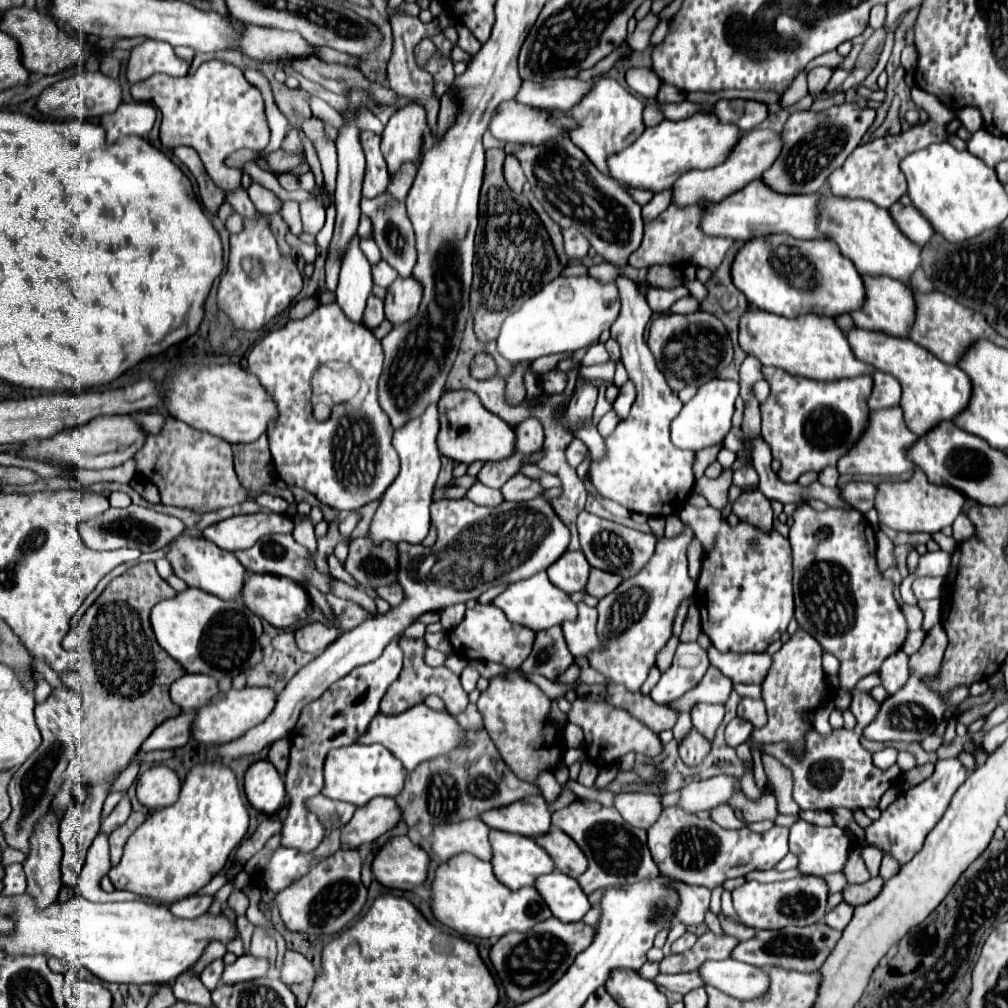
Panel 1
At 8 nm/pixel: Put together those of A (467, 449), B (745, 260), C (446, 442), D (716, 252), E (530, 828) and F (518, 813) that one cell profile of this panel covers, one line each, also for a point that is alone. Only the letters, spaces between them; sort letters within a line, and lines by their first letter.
A C
B
D
E F

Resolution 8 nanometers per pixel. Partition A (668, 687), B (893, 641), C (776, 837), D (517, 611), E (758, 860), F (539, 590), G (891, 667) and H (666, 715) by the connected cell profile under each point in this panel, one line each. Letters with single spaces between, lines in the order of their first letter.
A
B
C E
D F
G
H

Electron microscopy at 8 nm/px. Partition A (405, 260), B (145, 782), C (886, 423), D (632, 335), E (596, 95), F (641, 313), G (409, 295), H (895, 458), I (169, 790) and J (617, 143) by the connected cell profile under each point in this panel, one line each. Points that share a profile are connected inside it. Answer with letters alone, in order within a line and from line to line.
A
B I
C H
D F
E J
G

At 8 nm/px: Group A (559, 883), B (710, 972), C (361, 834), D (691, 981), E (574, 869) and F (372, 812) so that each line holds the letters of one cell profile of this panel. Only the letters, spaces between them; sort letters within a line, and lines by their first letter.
A
B
C F
D
E

